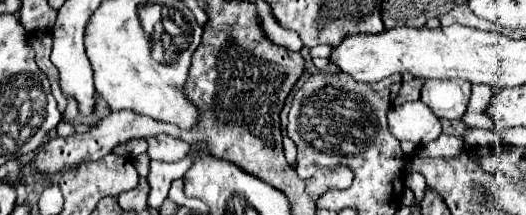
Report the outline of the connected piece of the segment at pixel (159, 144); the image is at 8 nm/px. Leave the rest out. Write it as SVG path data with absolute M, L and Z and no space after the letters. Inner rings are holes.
M155 135L147 137L147 155L159 161L179 161L189 153L189 143L179 141L171 135Z

